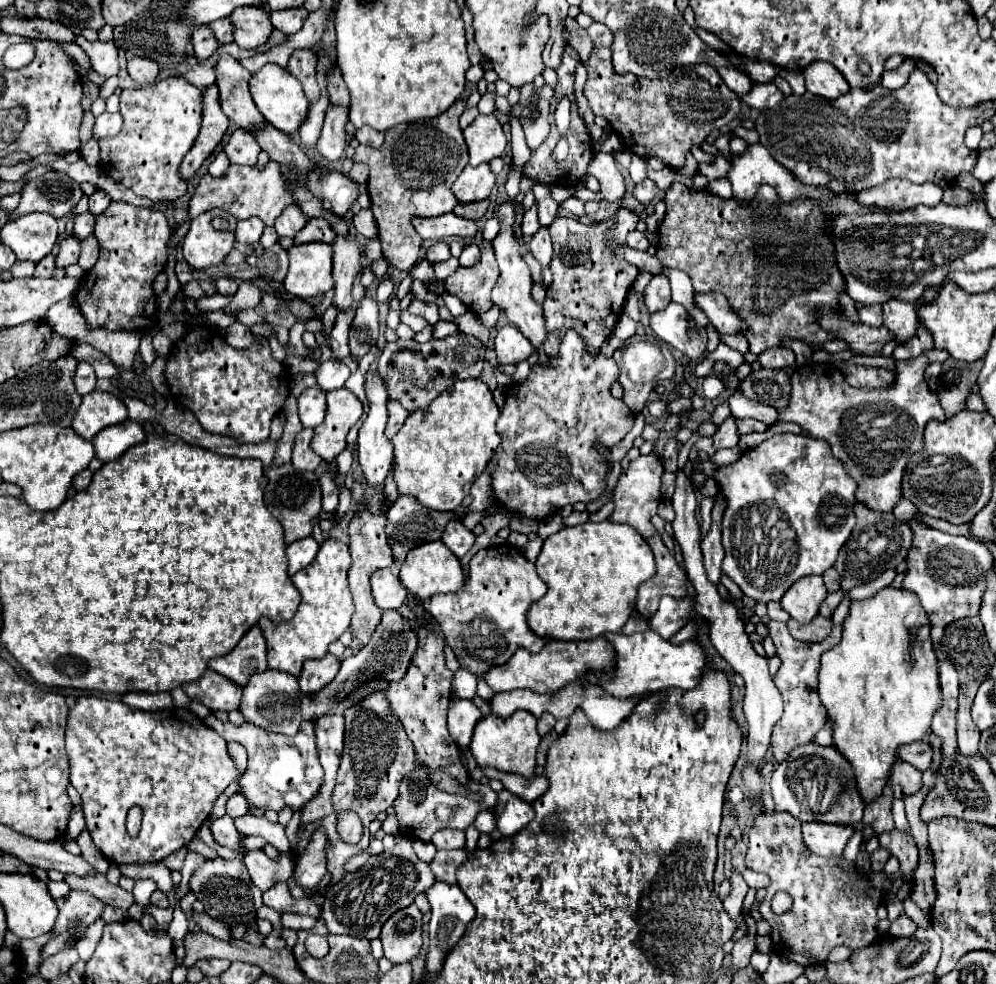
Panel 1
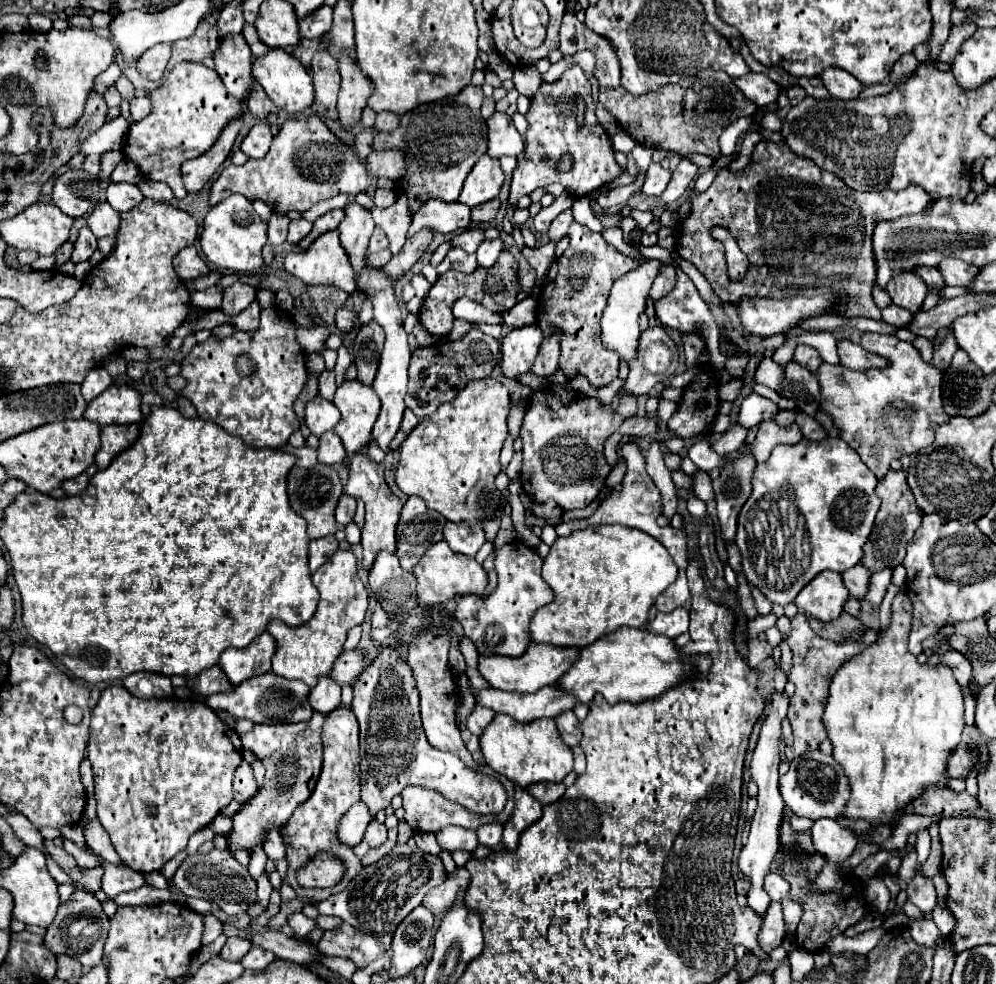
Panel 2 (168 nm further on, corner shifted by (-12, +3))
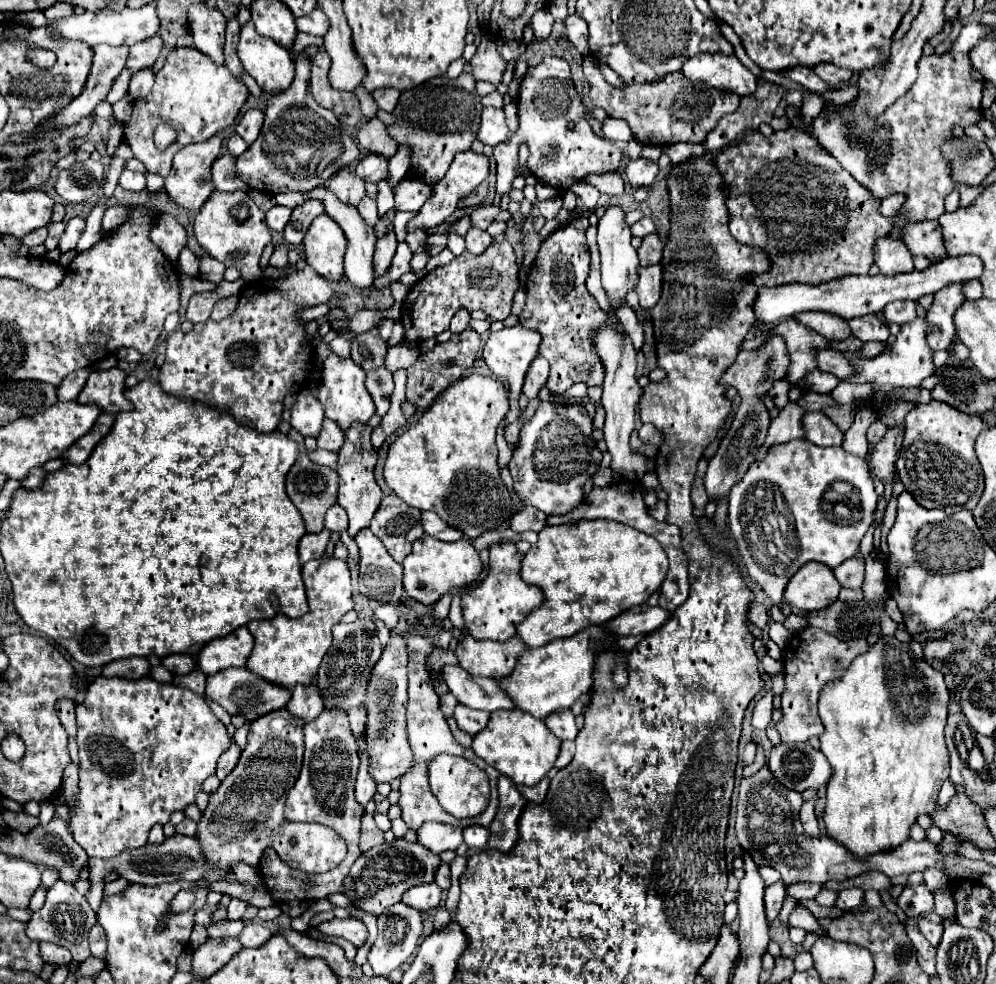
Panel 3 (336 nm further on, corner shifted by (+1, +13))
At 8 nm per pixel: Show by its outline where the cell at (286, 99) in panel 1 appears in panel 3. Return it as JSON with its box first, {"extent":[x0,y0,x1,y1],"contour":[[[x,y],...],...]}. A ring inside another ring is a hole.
{"extent":[238,22,294,92],"contour":[[[252,22],[240,30],[238,58],[244,70],[254,76],[258,86],[266,92],[284,92],[294,80],[294,62],[290,52],[272,38],[260,36]]]}

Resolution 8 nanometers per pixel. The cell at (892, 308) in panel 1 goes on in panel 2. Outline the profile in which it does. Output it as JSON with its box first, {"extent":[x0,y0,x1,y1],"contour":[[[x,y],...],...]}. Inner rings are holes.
{"extent":[885,274,927,314],"contour":[[[899,274],[887,284],[885,290],[891,296],[893,304],[909,310],[911,314],[917,314],[921,310],[927,296],[927,286],[917,274]]]}

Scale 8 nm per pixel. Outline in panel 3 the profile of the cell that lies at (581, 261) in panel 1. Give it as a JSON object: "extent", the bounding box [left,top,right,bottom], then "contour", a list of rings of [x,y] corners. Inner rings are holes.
{"extent":[520,216,608,394],"contour":[[[582,216],[582,218],[568,222],[566,226],[558,228],[558,230],[554,230],[542,242],[538,258],[526,278],[528,302],[520,314],[520,324],[524,328],[532,328],[542,334],[540,356],[544,356],[550,364],[550,378],[548,378],[546,386],[556,394],[564,394],[572,384],[578,384],[578,382],[584,382],[586,386],[602,386],[602,382],[604,382],[604,364],[594,350],[592,334],[596,328],[600,328],[600,324],[606,322],[608,316],[604,314],[604,310],[598,306],[596,298],[586,288],[586,274],[590,272],[590,250],[586,246],[586,236],[584,236],[586,228],[588,228],[588,218]]]}

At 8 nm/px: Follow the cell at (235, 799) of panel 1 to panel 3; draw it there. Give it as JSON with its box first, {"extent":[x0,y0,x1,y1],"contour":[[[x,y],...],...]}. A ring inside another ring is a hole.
{"extent":[216,744,240,780],"contour":[[[232,744],[228,752],[224,752],[218,760],[218,766],[216,766],[216,776],[222,780],[224,776],[228,776],[228,772],[232,772],[232,768],[236,766],[238,758],[240,758],[240,746],[238,744]]]}

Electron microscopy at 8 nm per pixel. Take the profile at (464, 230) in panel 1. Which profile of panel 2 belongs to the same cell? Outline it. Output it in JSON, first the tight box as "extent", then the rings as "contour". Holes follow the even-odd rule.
{"extent":[409,200,471,236],"contour":[[[427,200],[415,214],[409,228],[409,236],[419,232],[419,228],[431,228],[439,234],[453,234],[467,230],[471,226],[469,206],[455,202],[447,204],[441,200]]]}

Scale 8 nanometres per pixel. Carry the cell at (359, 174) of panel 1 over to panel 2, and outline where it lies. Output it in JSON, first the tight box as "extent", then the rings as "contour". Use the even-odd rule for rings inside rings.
{"extent":[367,148,405,180],"contour":[[[397,148],[383,150],[383,152],[371,152],[367,156],[367,170],[375,178],[399,180],[405,174],[405,156]]]}

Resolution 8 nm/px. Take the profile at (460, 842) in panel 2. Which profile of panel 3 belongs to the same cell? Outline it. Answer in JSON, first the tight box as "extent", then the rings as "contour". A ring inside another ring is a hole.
{"extent":[418,822,462,854],"contour":[[[428,822],[418,830],[418,842],[434,854],[444,850],[456,850],[462,844],[462,830],[450,824]]]}

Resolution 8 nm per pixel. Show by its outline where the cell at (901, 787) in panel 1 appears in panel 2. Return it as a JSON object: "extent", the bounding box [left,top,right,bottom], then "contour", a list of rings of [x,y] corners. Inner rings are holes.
{"extent":[913,786,979,816],"contour":[[[929,786],[921,796],[917,796],[913,802],[915,814],[941,814],[941,816],[953,816],[963,810],[977,808],[979,802],[975,796],[963,792],[953,792],[949,786]]]}

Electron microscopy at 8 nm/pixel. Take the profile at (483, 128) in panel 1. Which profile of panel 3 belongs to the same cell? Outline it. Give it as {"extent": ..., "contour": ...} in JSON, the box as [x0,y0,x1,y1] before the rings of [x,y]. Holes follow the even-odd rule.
{"extent":[478,108,508,146],"contour":[[[484,108],[478,140],[488,146],[496,146],[506,138],[508,138],[508,126],[506,126],[504,112],[498,108]]]}

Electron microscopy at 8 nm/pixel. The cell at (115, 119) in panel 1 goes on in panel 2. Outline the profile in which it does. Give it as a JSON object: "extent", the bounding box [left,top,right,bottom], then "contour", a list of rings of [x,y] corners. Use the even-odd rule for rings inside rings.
{"extent":[131,96,149,122],"contour":[[[143,96],[143,98],[133,98],[131,100],[131,120],[137,122],[141,118],[145,118],[149,114],[149,98]]]}

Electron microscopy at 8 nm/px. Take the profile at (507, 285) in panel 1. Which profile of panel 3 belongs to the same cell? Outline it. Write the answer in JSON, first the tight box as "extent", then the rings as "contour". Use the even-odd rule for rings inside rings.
{"extent":[522,356,548,400],"contour":[[[536,356],[536,360],[532,362],[532,368],[528,370],[522,394],[528,400],[536,400],[540,388],[546,384],[546,380],[548,380],[548,362],[542,356]]]}

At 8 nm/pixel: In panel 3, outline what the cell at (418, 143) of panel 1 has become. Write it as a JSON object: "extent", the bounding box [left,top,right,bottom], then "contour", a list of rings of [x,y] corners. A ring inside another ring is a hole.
{"extent":[388,74,482,184],"contour":[[[460,74],[454,80],[440,76],[402,92],[394,110],[396,124],[388,128],[388,134],[396,140],[396,144],[412,144],[410,176],[436,184],[436,180],[448,172],[452,156],[456,156],[456,152],[470,150],[478,134],[480,114],[482,102],[476,92],[476,80],[470,74]]]}

